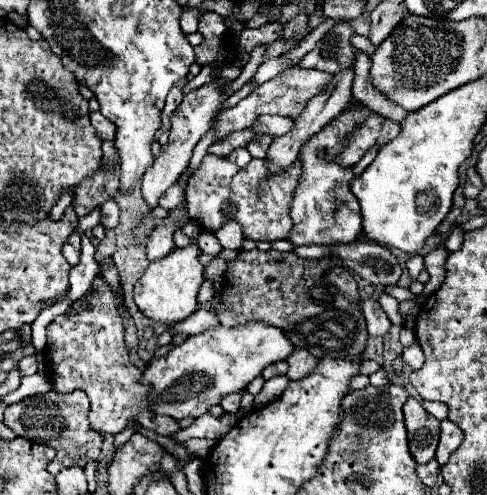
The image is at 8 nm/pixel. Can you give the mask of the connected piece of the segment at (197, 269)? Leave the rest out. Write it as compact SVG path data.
M193 240L187 248L175 248L171 256L165 256L163 260L155 260L149 264L145 274L135 284L135 304L147 318L151 318L153 322L173 326L197 310L197 292L203 284L203 266L197 260L197 256L199 246Z

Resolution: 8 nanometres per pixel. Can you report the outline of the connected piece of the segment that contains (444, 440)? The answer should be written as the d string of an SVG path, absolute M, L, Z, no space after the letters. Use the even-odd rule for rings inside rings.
M443 420L441 422L441 438L439 438L435 460L441 466L447 464L449 456L459 448L459 444L461 444L461 428L455 426L451 420Z

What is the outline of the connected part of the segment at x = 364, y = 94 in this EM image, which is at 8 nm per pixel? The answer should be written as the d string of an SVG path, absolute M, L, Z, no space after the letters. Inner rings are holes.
M353 47L353 50L355 50L356 58L354 65L355 77L352 85L353 97L384 118L389 118L394 122L403 122L408 112L394 102L390 102L391 100L387 99L371 84L369 77L372 65L371 58L355 47Z

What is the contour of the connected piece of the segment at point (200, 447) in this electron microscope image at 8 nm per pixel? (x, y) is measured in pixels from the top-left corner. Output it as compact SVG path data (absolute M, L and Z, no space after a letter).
M192 438L189 439L181 445L185 446L189 452L193 452L193 454L199 454L199 458L205 458L207 456L207 452L215 446L214 441L210 441L204 438Z

